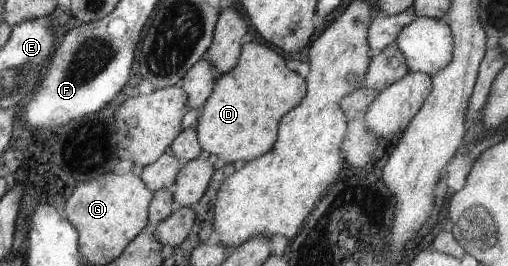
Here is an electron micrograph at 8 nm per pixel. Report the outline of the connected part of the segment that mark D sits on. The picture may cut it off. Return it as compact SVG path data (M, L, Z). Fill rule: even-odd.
M256 40L249 41L243 47L243 53L240 54L239 65L234 70L227 71L226 74L221 74L216 78L214 93L202 107L202 114L197 119L196 128L184 129L183 133L172 142L170 153L184 163L196 159L202 153L202 149L218 156L228 164L233 164L239 159L249 162L259 158L270 151L274 147L274 143L278 141L279 123L284 114L294 110L303 102L307 95L306 84L306 79L300 77L298 73L286 69L286 61L276 49L272 49L264 43L257 43Z

